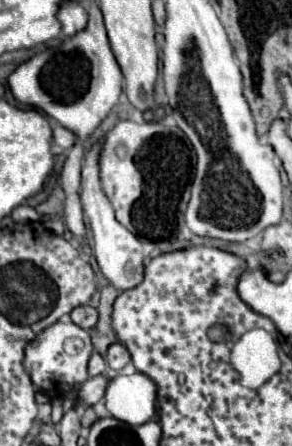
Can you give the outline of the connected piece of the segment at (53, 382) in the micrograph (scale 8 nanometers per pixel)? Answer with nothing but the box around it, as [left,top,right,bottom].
[25,321,93,397]

